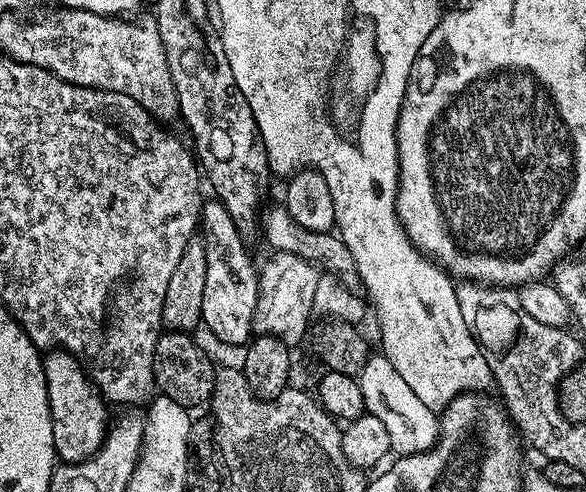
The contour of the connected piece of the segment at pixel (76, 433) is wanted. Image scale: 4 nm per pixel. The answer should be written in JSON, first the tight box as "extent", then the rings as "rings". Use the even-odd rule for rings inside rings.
{"extent":[43,348,109,462],"rings":[[[55,348],[43,358],[43,371],[47,381],[49,408],[53,420],[55,453],[63,462],[84,462],[92,458],[102,446],[109,429],[108,403],[89,381],[89,375],[80,359]]]}

